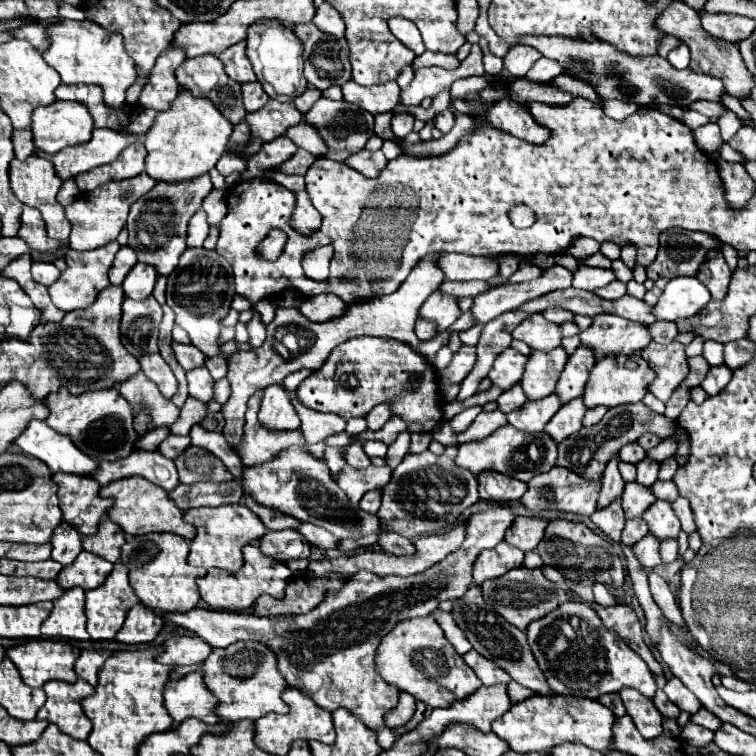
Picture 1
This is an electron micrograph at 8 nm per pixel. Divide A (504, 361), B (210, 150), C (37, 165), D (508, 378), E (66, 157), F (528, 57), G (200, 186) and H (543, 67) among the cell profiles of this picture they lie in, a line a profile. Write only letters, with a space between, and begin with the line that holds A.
A D
B
C
E
F
G
H

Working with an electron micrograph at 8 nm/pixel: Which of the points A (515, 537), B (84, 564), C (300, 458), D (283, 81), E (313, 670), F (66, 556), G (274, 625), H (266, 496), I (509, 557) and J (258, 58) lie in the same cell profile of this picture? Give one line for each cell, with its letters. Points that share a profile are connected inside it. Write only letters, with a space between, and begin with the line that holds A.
A
B
C H
D J
E G
F
I

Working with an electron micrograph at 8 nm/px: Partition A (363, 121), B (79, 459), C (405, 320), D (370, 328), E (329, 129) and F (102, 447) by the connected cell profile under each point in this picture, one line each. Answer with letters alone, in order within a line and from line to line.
A E
B
C D
F

